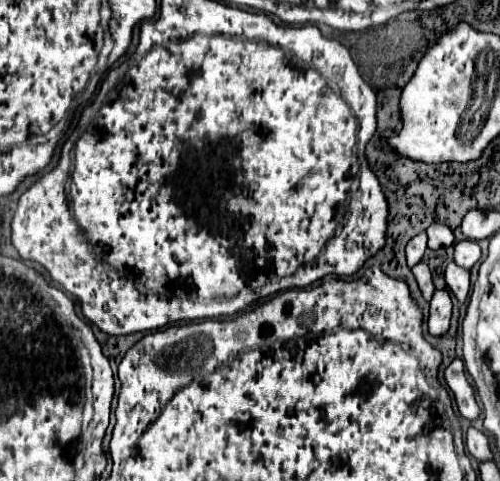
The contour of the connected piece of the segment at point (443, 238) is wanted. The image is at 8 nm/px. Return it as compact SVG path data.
M431 224L427 228L427 236L429 236L429 248L431 250L447 248L447 246L453 244L453 232L445 224Z

